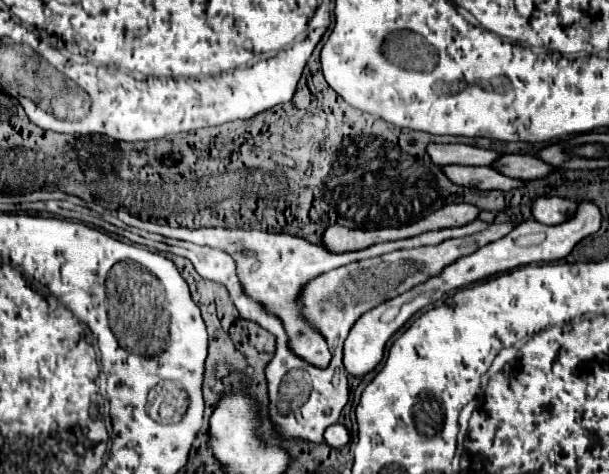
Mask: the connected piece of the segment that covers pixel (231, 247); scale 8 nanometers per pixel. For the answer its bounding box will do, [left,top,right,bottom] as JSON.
[141,221,487,369]

